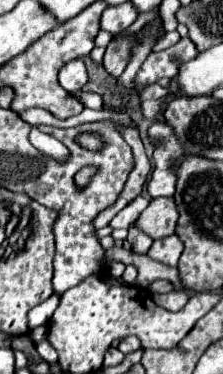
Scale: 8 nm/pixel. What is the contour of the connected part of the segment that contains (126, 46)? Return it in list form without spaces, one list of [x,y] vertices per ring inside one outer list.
[[[132,37],[128,39],[118,39],[118,41],[110,41],[110,45],[106,47],[104,53],[104,69],[110,77],[120,77],[128,59],[130,59],[130,47],[132,47]]]

